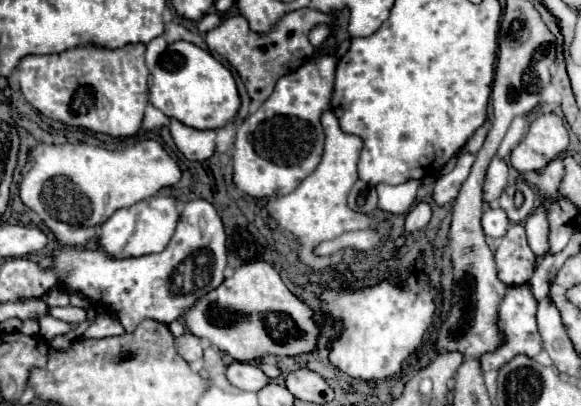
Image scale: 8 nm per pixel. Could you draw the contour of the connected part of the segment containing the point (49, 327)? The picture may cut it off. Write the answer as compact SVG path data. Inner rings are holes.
M46 316L46 318L42 318L40 328L42 328L42 330L40 330L40 334L42 334L44 338L54 338L54 336L58 336L58 334L66 334L72 326L70 326L68 322L58 320L58 318Z

